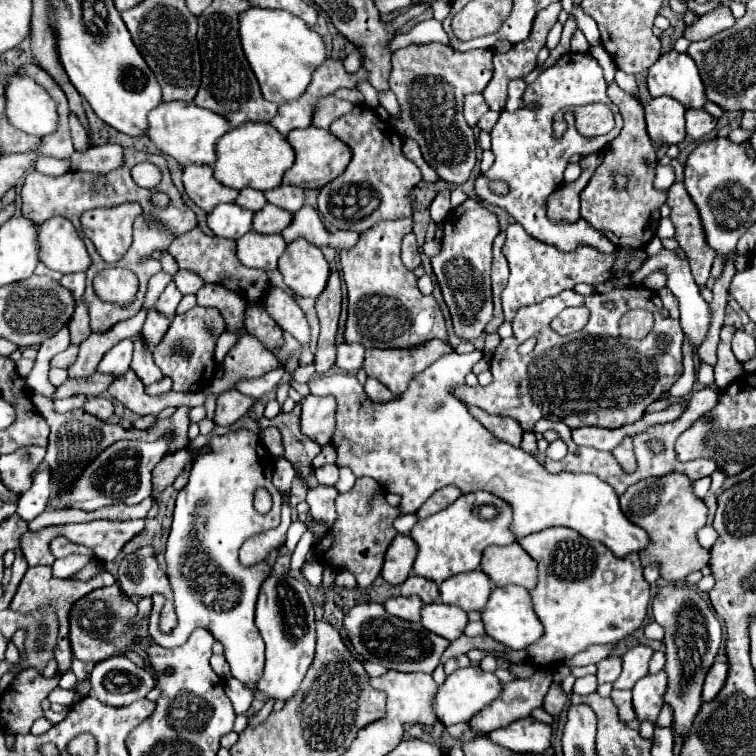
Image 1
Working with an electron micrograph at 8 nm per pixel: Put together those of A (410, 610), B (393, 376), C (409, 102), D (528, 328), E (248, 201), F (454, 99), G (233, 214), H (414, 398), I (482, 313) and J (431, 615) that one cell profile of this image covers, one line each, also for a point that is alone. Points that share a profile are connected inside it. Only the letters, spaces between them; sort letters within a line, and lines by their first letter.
A
B
C F
D
E
G
H
I
J

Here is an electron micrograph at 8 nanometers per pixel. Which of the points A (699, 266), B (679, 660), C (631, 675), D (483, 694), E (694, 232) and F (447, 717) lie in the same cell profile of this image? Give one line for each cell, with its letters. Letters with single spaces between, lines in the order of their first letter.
A E
B
C
D F

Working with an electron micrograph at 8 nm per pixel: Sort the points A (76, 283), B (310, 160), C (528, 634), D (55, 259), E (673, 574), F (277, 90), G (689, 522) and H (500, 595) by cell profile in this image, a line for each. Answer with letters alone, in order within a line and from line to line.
A
B
C H
D
E G
F

